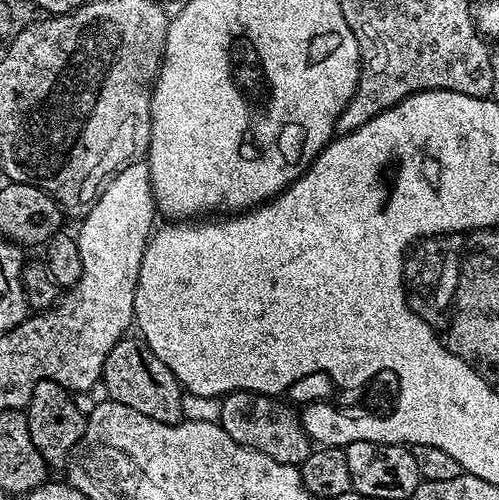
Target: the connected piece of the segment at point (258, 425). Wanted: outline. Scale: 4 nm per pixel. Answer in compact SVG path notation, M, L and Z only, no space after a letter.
M235 390L233 394L223 395L220 402L218 425L240 446L257 450L270 460L287 466L299 467L312 453L314 446L304 431L303 421L288 406L272 396L257 396L251 390Z

